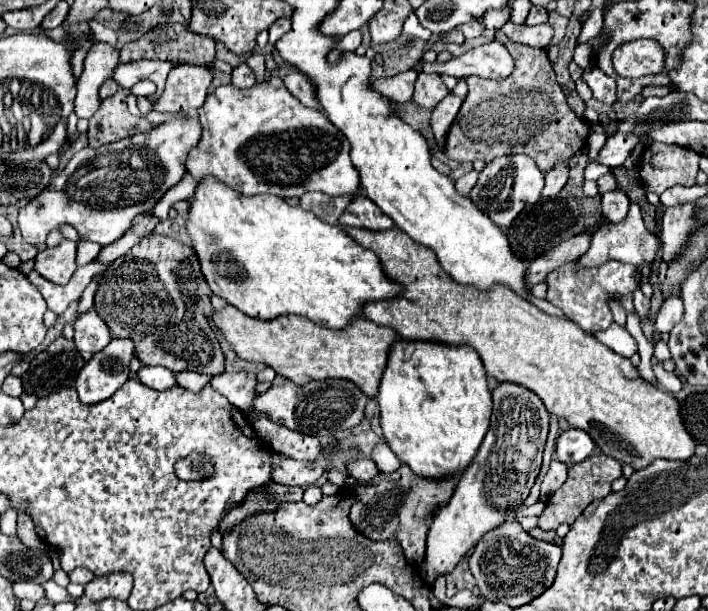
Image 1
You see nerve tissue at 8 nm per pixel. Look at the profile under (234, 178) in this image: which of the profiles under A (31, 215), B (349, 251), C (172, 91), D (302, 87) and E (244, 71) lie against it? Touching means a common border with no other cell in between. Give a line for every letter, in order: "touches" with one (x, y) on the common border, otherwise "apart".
A: touches (197, 141)
B: touches (241, 193)
C: touches (203, 103)
D: touches (297, 98)
E: touches (241, 87)

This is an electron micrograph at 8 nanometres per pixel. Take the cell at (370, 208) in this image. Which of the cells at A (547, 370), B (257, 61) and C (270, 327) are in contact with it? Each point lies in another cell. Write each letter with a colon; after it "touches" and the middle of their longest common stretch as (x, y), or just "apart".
A: touches (370, 229)
B: apart
C: apart

